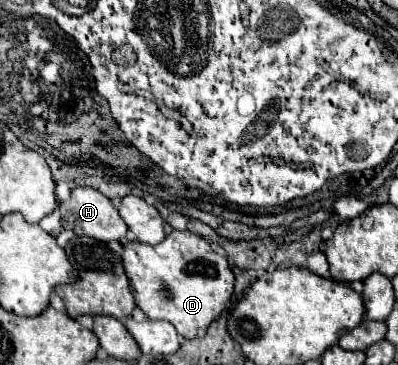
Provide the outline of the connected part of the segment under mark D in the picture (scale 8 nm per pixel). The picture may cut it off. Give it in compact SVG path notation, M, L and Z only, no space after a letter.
M169 229L163 243L157 245L125 241L121 259L137 307L149 319L173 323L185 339L197 337L197 329L207 329L231 299L235 277L227 259L215 253L209 241L195 233Z

